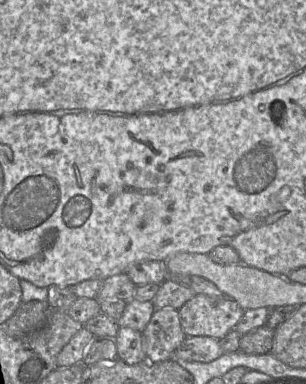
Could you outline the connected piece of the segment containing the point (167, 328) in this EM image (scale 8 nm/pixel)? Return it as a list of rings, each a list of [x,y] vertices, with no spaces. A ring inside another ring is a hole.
[[[156,308],[142,331],[142,347],[150,362],[171,359],[185,340],[179,311],[174,308]]]

